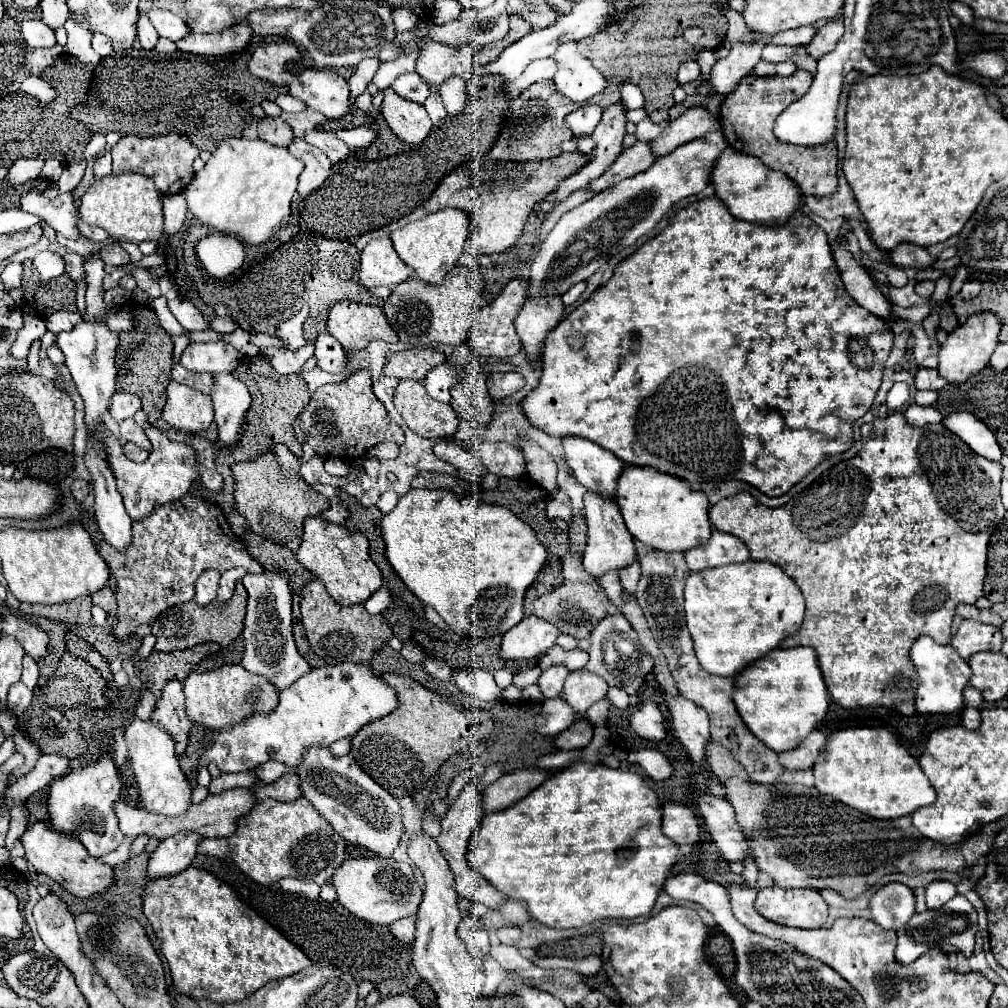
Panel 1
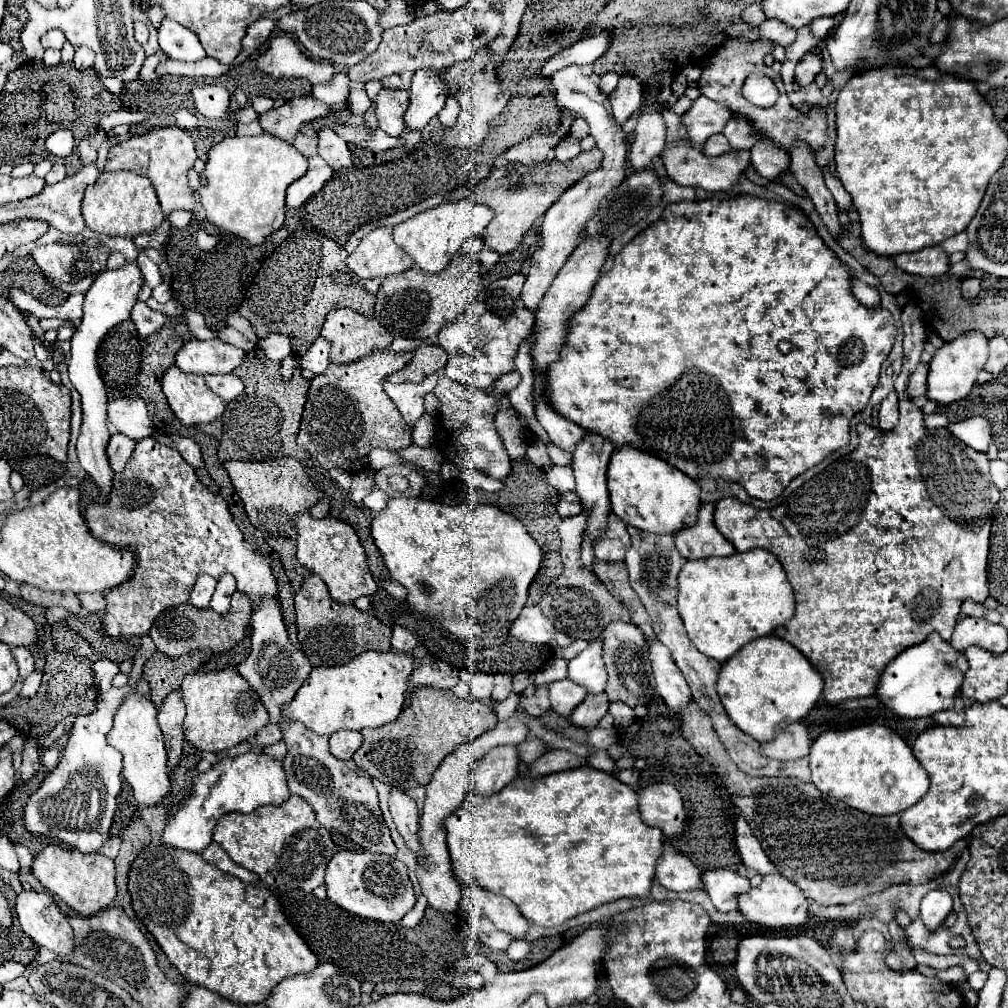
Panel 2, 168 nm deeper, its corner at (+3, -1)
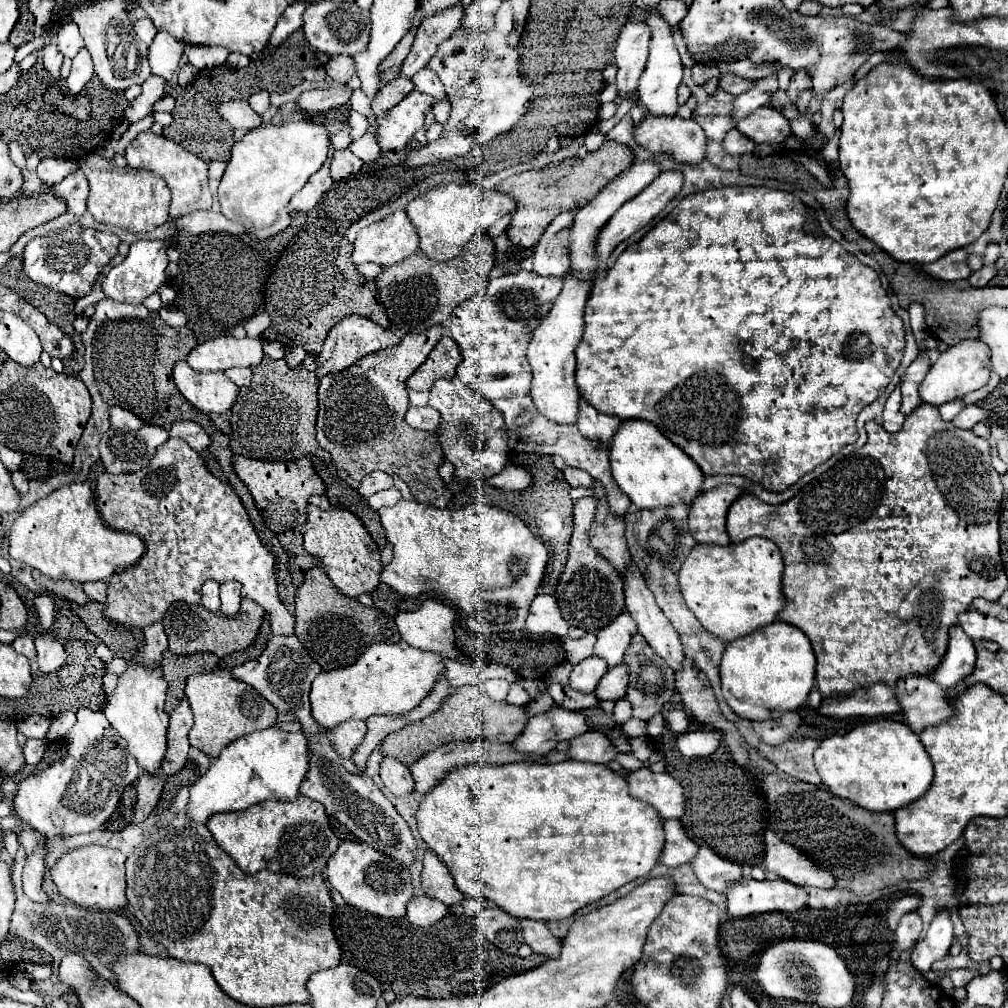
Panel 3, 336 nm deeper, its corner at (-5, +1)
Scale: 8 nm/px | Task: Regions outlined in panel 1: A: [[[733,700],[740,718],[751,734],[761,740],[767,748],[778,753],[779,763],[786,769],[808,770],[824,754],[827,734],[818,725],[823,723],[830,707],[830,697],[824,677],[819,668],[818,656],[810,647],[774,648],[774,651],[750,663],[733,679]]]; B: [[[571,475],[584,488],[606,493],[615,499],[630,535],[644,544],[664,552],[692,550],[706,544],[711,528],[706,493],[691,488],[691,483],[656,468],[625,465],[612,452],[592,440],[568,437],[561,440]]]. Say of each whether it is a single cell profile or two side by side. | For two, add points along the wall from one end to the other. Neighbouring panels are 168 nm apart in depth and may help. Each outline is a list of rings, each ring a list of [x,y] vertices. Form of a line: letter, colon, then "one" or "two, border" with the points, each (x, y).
A: two, border (817, 728), (796, 747), (778, 753)
B: two, border (625, 465), (618, 475), (614, 497)

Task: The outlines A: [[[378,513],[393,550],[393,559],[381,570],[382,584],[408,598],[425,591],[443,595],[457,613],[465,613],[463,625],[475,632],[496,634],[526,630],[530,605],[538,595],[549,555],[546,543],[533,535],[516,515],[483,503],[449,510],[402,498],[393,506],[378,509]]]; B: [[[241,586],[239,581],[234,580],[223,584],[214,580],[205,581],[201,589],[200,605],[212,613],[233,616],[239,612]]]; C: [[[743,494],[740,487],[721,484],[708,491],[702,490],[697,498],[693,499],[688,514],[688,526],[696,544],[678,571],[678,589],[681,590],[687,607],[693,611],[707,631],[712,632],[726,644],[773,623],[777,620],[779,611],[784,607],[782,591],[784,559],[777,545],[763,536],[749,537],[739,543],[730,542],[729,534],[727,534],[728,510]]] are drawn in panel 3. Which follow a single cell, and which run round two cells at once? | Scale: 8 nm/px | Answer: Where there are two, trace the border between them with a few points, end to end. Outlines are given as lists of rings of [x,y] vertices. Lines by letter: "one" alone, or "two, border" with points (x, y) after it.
A: one
B: two, border (220, 584), (219, 598), (219, 612)
C: two, border (696, 543), (713, 543), (730, 544)

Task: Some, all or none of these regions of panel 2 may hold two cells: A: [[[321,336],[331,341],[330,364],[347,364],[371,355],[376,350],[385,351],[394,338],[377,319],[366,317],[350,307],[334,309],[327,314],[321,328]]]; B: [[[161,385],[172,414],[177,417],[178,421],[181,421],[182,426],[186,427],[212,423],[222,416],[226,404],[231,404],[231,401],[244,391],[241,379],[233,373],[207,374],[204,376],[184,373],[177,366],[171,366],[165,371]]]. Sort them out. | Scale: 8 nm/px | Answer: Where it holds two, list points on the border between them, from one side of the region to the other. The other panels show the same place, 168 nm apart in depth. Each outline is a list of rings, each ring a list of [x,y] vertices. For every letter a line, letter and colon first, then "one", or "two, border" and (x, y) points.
A: one
B: two, border (204, 376), (204, 383), (225, 404)

